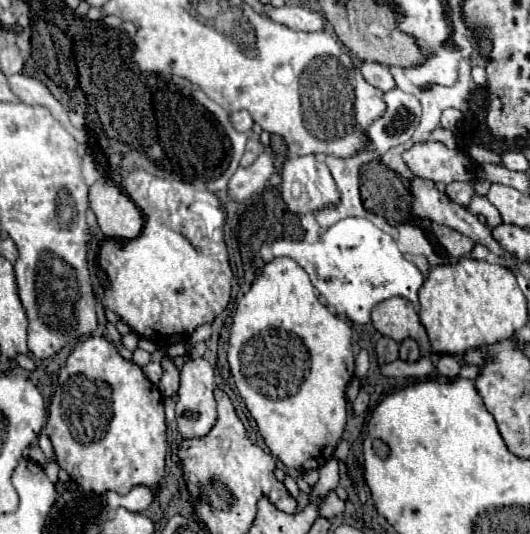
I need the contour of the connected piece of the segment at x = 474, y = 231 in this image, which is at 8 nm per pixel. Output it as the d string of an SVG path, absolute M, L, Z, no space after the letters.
M411 181L411 191L413 191L413 197L415 197L415 203L413 203L413 209L419 217L429 217L431 221L435 223L441 223L441 225L447 225L447 227L453 227L457 229L459 233L471 237L475 243L481 243L485 245L491 253L495 253L497 257L503 257L503 259L513 259L511 253L503 251L501 243L493 239L489 227L485 223L481 223L475 215L463 211L461 205L453 203L445 191L439 191L435 189L435 185L427 185L423 181Z

